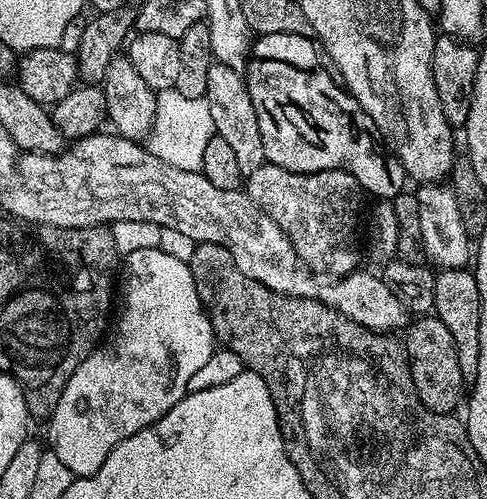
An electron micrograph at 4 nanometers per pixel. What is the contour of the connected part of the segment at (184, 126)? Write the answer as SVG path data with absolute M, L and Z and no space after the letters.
M163 88L156 95L156 118L148 137L148 150L176 170L201 172L204 150L215 135L211 111L205 98L184 98L175 88Z

